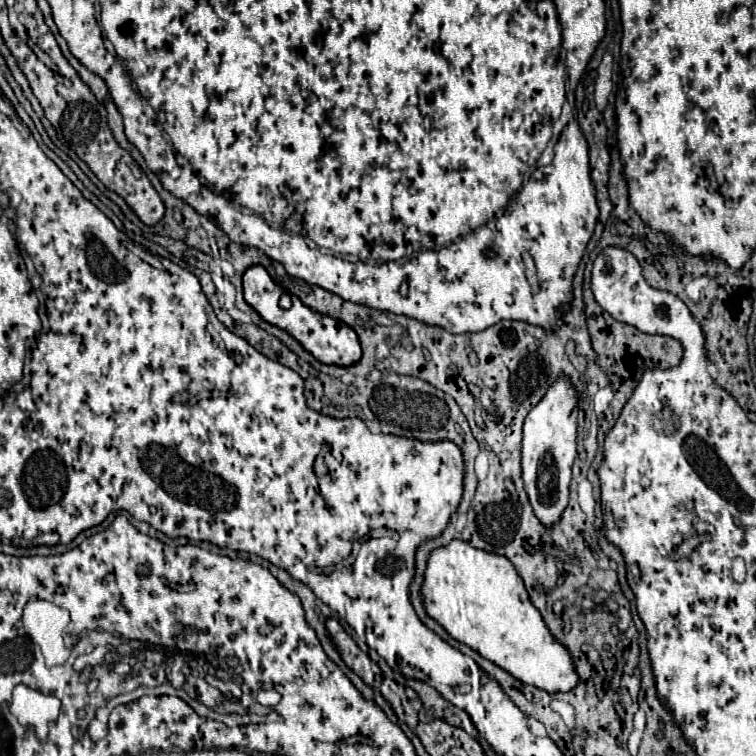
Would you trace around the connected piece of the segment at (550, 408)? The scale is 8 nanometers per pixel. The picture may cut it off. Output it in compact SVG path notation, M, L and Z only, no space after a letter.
M559 376L523 422L521 464L525 490L535 516L547 528L559 520L569 498L571 466L577 458L577 400L579 392L575 390L575 384L567 376Z

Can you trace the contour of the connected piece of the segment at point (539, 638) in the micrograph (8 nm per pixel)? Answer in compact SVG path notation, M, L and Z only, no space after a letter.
M453 540L429 556L421 592L427 614L455 640L483 654L483 658L501 666L521 682L549 694L569 692L579 684L567 646L551 636L515 566L505 556L487 554L463 540Z

